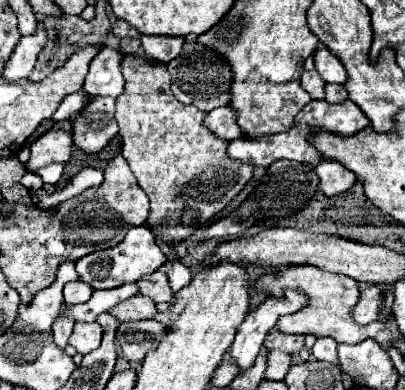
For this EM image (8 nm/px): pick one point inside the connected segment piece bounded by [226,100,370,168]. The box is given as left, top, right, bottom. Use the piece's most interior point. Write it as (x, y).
(344, 119)

